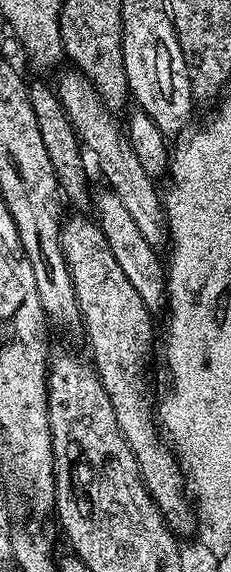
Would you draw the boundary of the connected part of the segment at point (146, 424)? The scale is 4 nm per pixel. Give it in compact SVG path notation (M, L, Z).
M72 214L60 226L60 245L68 263L67 276L73 280L74 294L80 307L82 329L92 347L91 363L98 378L110 394L114 418L128 445L136 453L144 485L160 507L164 522L176 534L188 532L194 520L194 508L186 487L186 476L177 455L162 446L152 396L148 393L148 359L152 356L152 320L144 299L130 286L110 242L102 234L99 223L87 220L87 215Z

